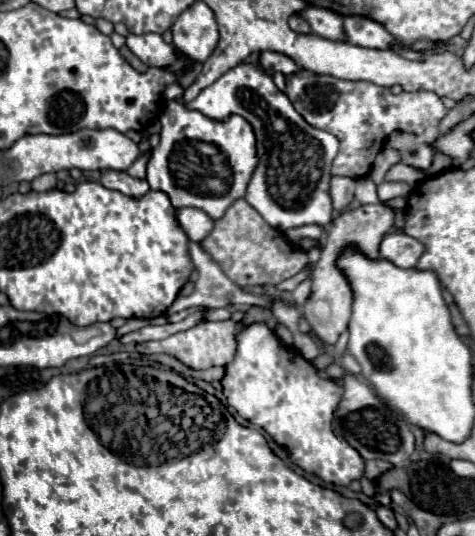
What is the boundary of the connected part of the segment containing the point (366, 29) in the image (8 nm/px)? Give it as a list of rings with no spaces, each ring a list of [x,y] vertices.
[[[345,16],[345,32],[351,44],[365,46],[365,48],[385,50],[397,42],[379,22],[371,22],[371,18]]]

